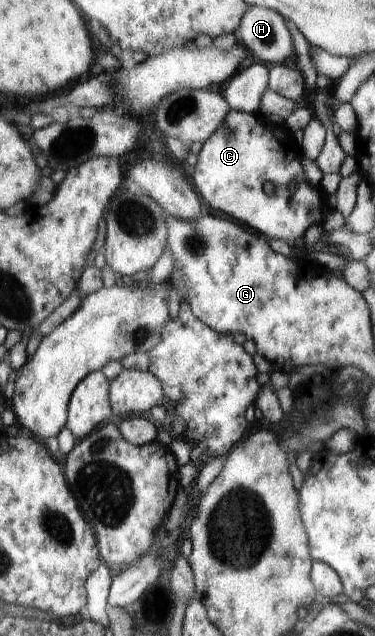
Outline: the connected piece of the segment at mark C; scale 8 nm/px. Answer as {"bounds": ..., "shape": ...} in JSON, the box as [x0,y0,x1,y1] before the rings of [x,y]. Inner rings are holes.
{"bounds":[191,111,333,245],"shape":[[[233,111],[225,117],[237,131],[215,131],[205,143],[193,166],[191,185],[202,202],[215,211],[241,221],[269,241],[281,239],[294,245],[312,225],[323,223],[333,207],[320,186],[307,181],[300,162],[295,135],[268,117]],[[296,183],[296,189],[290,186]]]}

